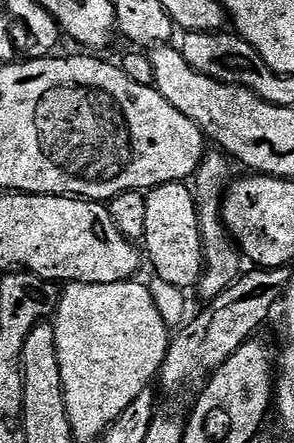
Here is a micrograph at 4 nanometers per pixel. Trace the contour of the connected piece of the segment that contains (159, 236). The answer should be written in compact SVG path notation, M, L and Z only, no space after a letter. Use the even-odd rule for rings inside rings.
M171 182L155 186L146 194L146 232L142 250L146 262L152 265L152 274L183 292L190 291L204 272L204 245L200 235L200 217L196 200L184 182ZM144 245L144 246L143 246ZM148 253L148 254L147 254Z

